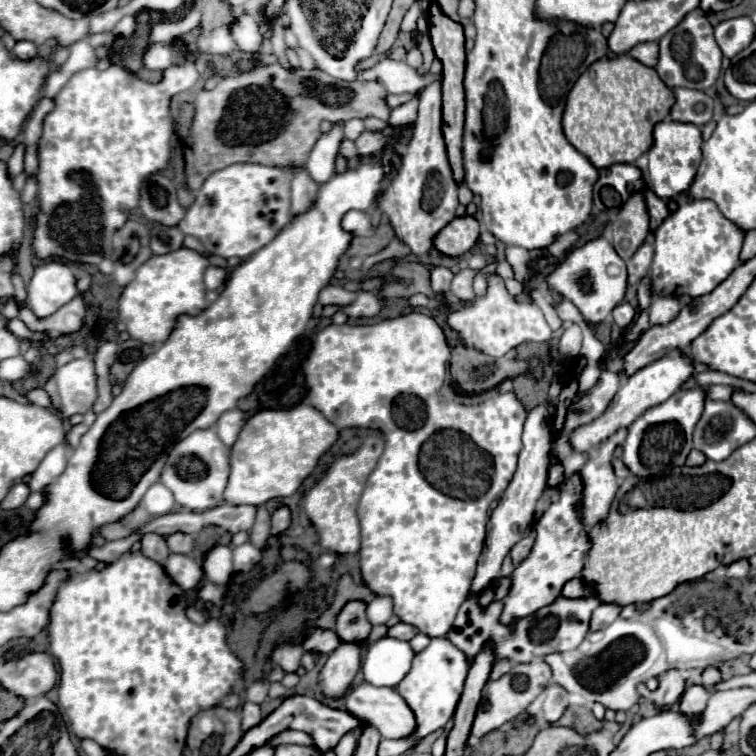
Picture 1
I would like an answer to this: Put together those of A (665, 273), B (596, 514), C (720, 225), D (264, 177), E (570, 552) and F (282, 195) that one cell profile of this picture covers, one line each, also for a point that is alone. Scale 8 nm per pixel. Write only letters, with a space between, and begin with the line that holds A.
A C
B
D F
E

